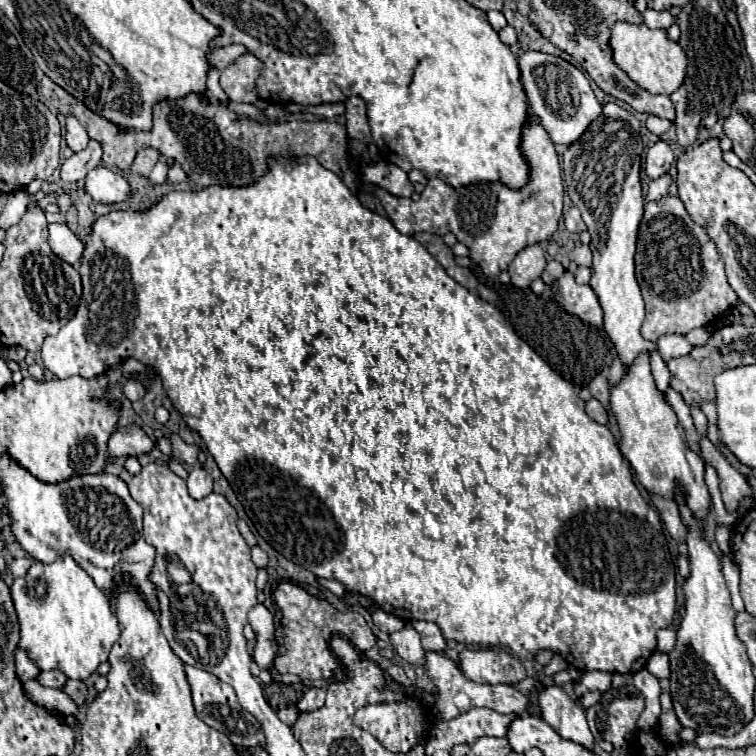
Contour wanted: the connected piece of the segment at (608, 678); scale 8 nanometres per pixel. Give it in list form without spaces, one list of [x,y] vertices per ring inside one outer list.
[[[586,672],[578,682],[576,682],[576,694],[580,696],[582,692],[590,690],[592,686],[602,686],[602,688],[610,688],[612,682],[612,674],[610,672]]]

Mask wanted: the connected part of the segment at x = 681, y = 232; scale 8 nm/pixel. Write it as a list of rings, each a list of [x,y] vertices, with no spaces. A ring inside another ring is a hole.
[[[664,196],[658,202],[648,202],[644,206],[638,238],[640,242],[636,250],[636,278],[646,302],[646,318],[642,324],[642,336],[646,340],[656,342],[664,334],[688,334],[694,328],[718,320],[726,312],[726,308],[736,306],[738,296],[726,280],[724,260],[716,250],[716,244],[706,234],[706,230],[690,218],[678,196]]]

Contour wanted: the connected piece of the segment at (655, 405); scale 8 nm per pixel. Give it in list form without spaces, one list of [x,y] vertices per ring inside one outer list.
[[[646,354],[638,356],[634,366],[622,376],[620,384],[610,390],[610,404],[622,432],[618,448],[622,456],[630,460],[640,484],[648,492],[676,500],[674,480],[678,478],[686,488],[686,504],[692,508],[696,518],[704,518],[710,506],[710,494],[704,484],[704,460],[690,452],[676,414],[672,412],[664,394],[656,390]]]

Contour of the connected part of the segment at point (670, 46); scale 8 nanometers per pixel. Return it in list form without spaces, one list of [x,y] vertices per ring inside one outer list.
[[[616,22],[610,34],[610,48],[614,64],[628,74],[632,82],[652,94],[672,94],[684,80],[686,56],[680,46],[666,38],[664,30],[650,30],[646,24]]]

